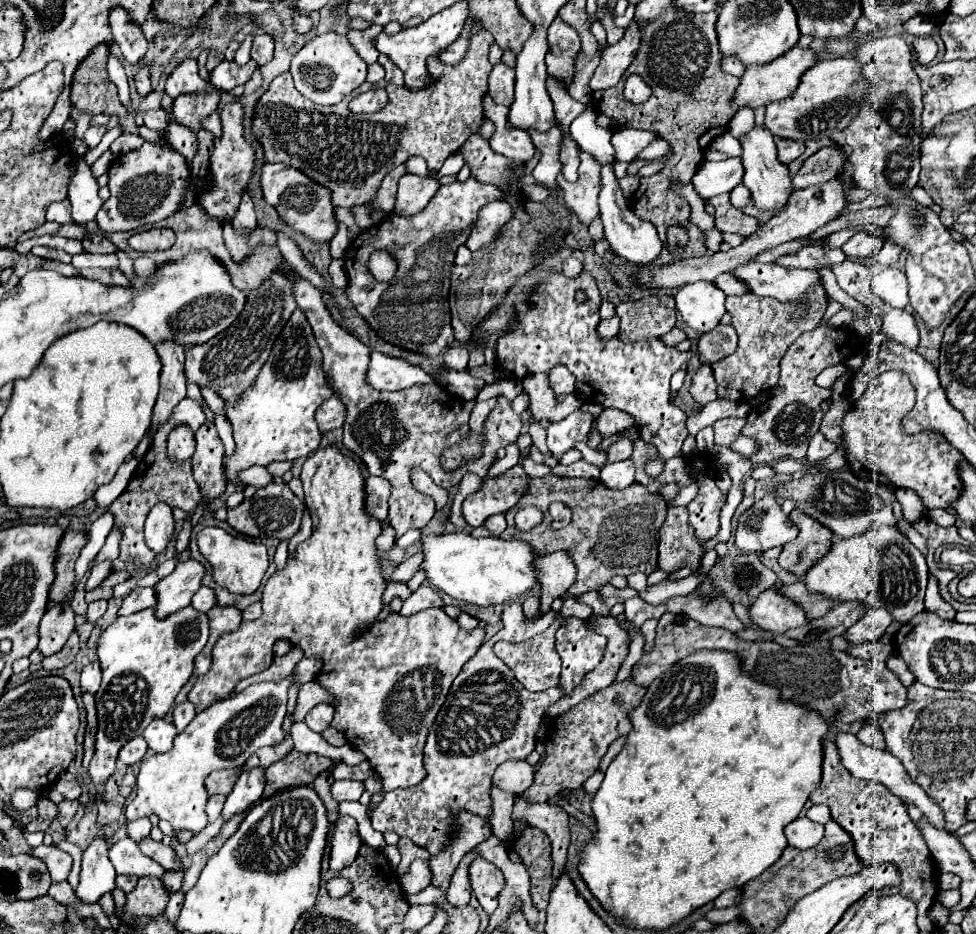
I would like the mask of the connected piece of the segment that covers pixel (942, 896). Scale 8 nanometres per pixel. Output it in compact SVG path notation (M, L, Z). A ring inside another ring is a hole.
M948 889L948 891L938 891L938 901L944 907L954 907L960 901L960 891L956 889Z

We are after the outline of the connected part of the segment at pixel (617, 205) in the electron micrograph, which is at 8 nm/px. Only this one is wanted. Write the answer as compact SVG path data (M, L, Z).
M604 165L602 167L602 191L600 191L600 219L604 223L604 233L606 233L606 239L610 243L610 247L626 257L628 261L632 263L638 263L638 265L648 265L652 263L660 251L662 251L662 241L658 237L658 231L652 223L648 221L642 221L638 219L624 203L624 195L622 195L622 189L618 185L618 179L614 177L614 171L612 171L612 165Z

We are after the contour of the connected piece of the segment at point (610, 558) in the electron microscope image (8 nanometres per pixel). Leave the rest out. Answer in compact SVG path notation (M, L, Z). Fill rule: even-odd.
M546 475L540 479L528 479L528 491L524 497L506 513L508 527L500 535L502 539L520 539L536 551L536 555L550 555L554 551L566 551L576 565L576 581L568 589L570 595L578 597L586 591L598 591L614 575L628 577L630 573L646 573L658 569L658 531L666 519L666 501L662 495L650 493L646 487L632 483L622 491L612 491L600 481L592 479L566 479ZM552 501L566 503L574 517L564 529L550 527L548 507ZM526 505L536 505L544 513L544 521L532 531L520 531L514 525L514 515Z

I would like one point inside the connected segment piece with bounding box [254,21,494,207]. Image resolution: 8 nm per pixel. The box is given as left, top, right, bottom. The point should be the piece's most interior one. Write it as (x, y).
(349, 153)

